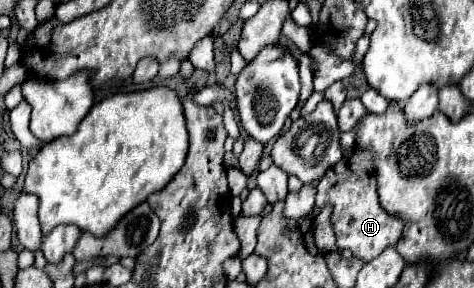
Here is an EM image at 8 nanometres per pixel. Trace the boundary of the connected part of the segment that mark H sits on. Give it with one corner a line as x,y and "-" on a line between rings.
355,145
343,151
343,159
337,165
333,165
319,181
315,197
317,197
317,207
327,207
327,205
333,207
331,221
337,233
337,247
351,249
351,253
365,263
375,259
383,249
397,245
403,233
401,219
389,215
379,205
371,151
359,149

